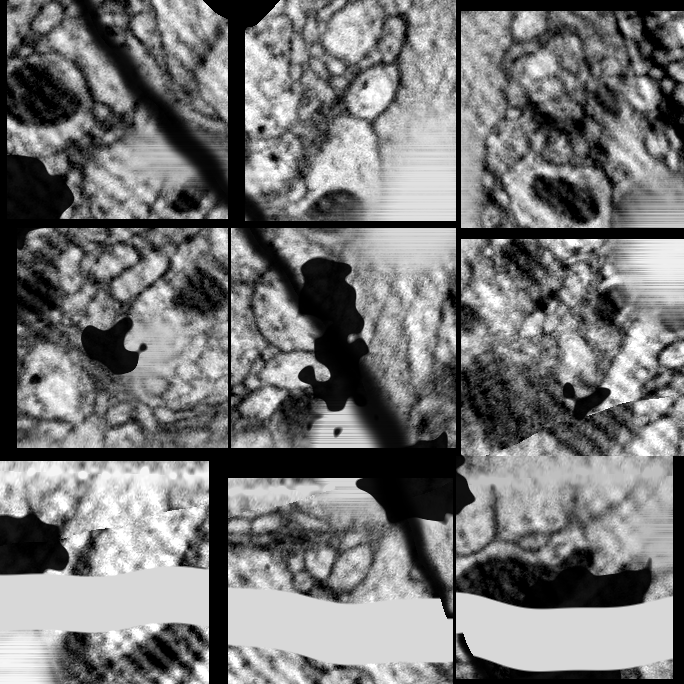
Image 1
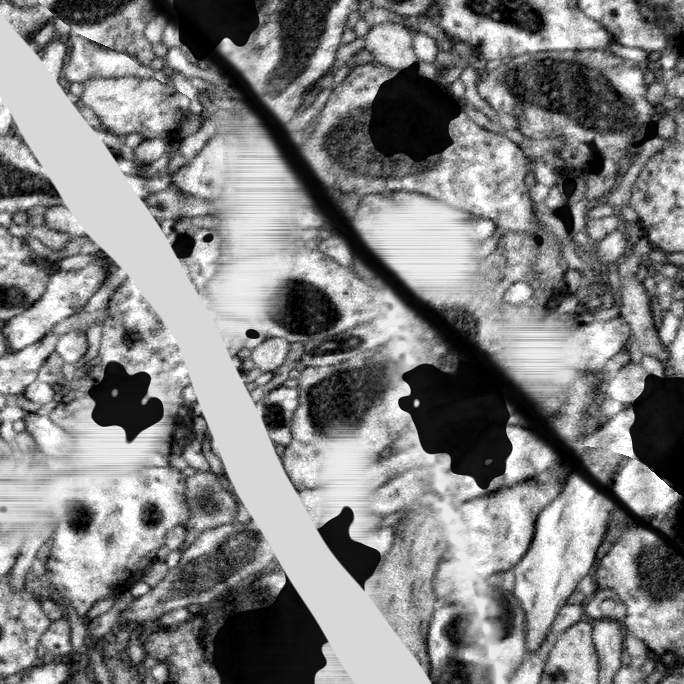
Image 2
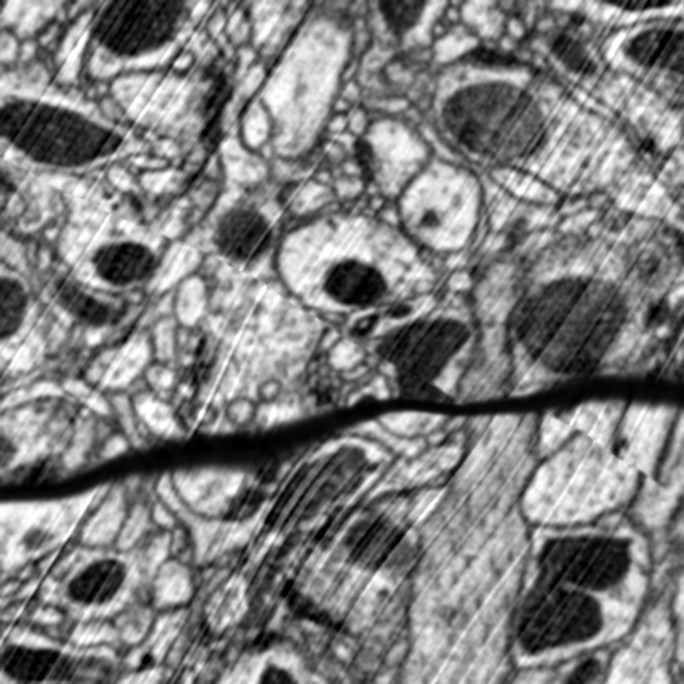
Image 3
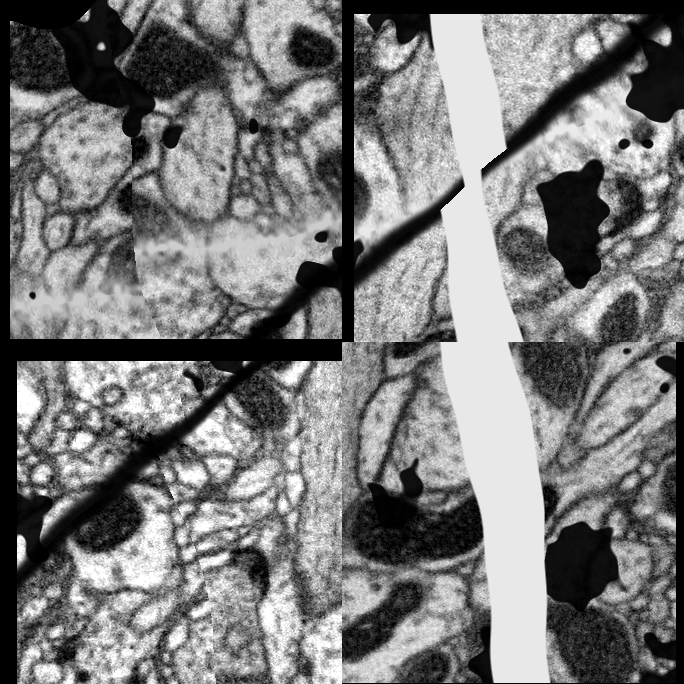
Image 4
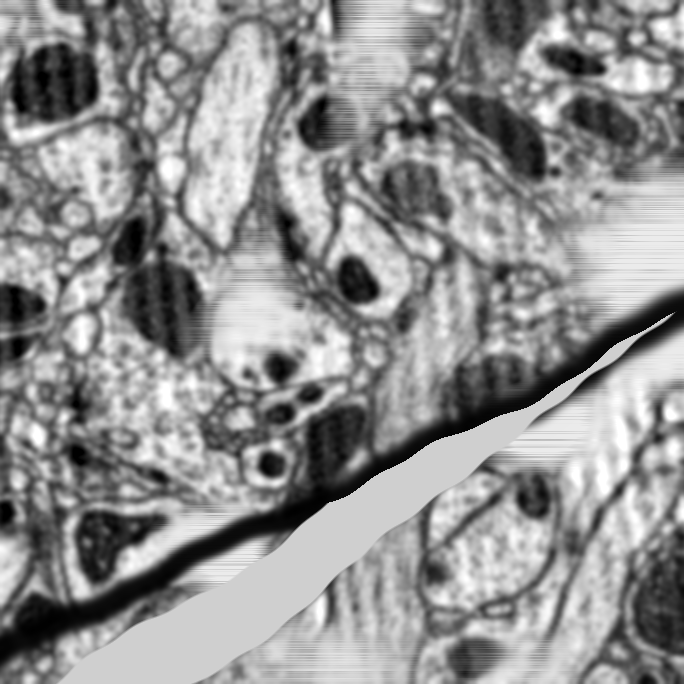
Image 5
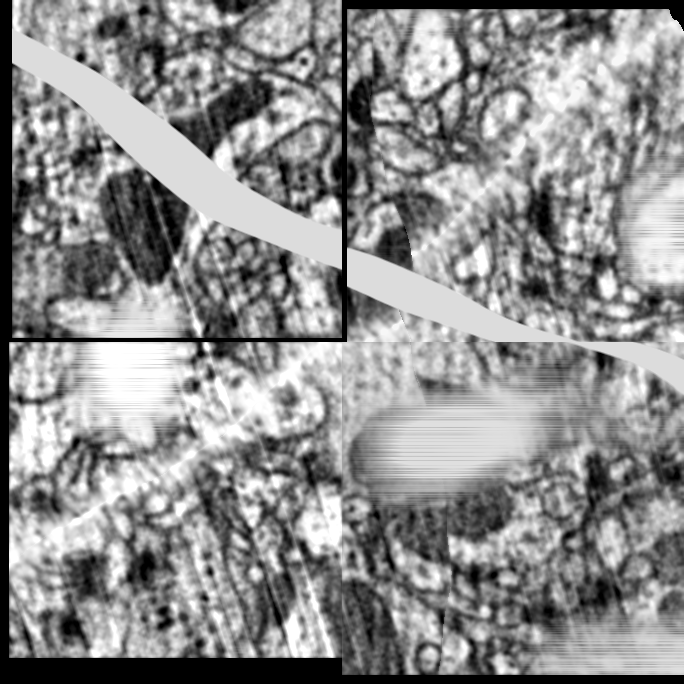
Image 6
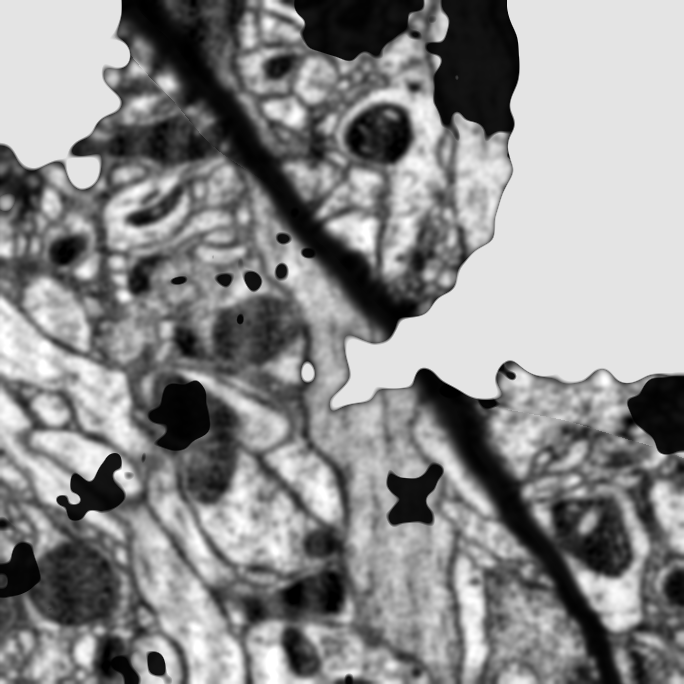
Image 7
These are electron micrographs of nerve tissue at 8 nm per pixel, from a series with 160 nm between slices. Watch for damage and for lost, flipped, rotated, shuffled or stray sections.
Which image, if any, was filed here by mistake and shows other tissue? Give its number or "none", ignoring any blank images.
6

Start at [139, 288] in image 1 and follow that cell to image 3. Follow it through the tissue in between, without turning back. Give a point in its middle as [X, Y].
[192, 297]

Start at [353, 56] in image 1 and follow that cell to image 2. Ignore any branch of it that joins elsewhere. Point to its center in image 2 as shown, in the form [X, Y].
[394, 46]

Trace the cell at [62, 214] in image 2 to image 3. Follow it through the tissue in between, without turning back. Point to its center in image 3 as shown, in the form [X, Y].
[170, 181]

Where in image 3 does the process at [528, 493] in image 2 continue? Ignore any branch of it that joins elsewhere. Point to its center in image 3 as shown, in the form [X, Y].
[601, 467]

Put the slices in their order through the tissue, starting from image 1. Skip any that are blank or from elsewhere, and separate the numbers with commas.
1, 4, 7, 5, 3, 2

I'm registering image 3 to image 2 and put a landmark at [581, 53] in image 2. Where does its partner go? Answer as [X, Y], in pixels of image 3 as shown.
[681, 20]

